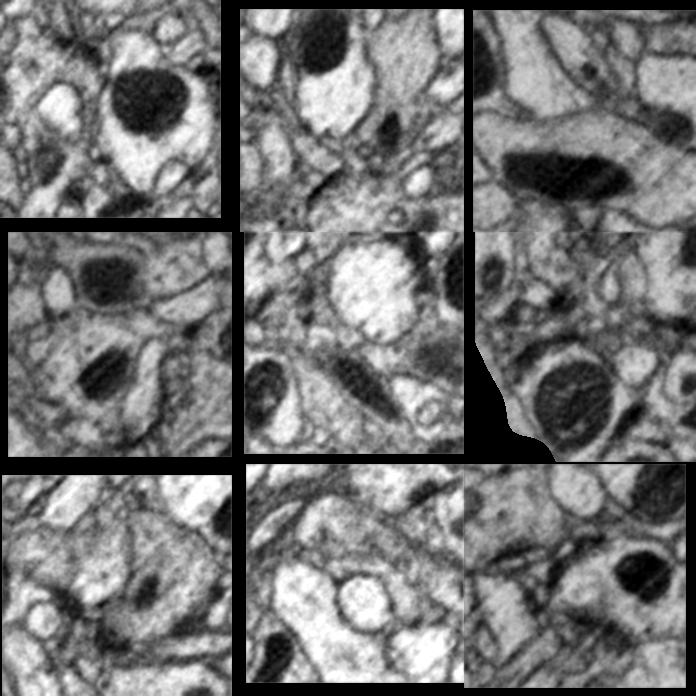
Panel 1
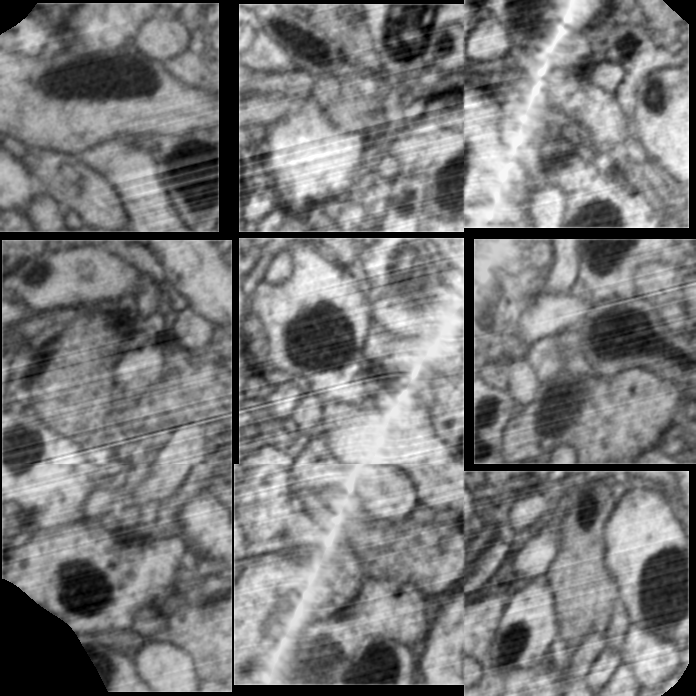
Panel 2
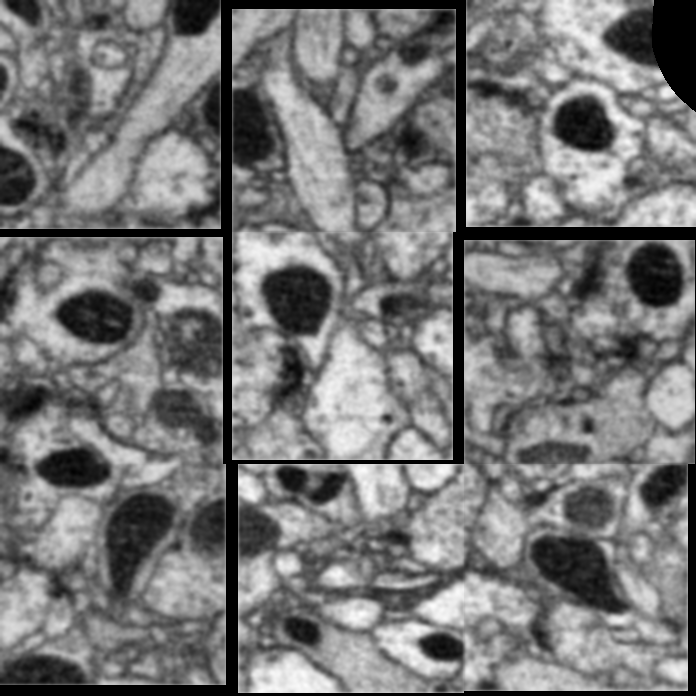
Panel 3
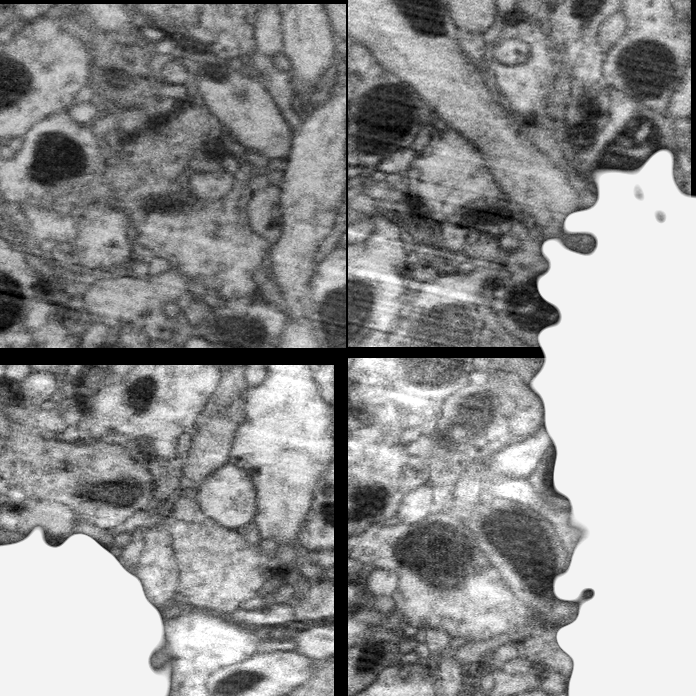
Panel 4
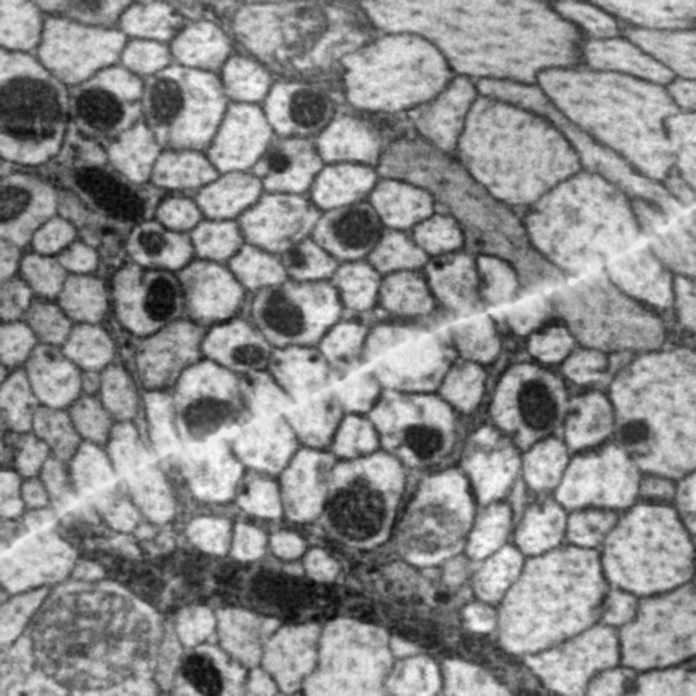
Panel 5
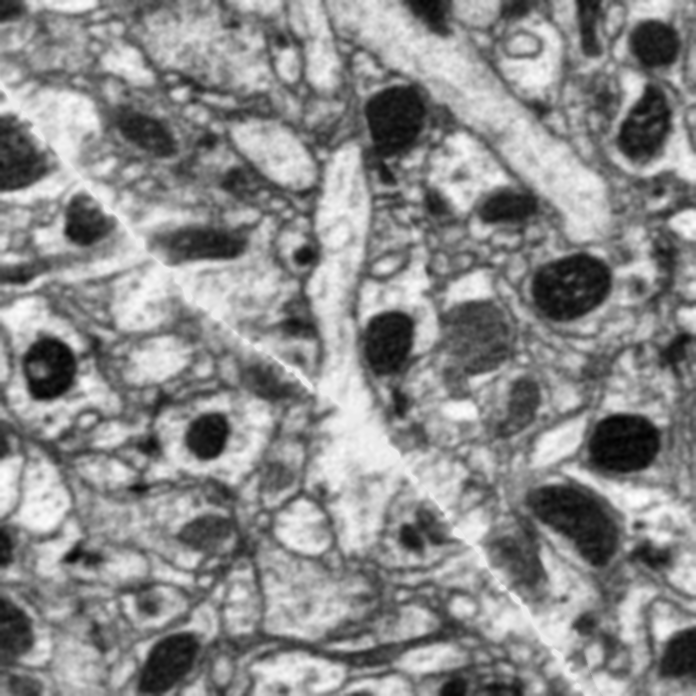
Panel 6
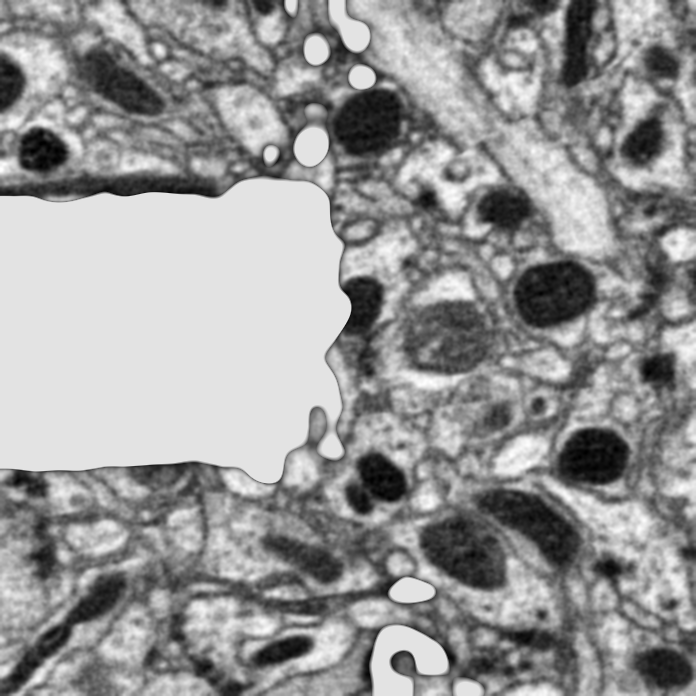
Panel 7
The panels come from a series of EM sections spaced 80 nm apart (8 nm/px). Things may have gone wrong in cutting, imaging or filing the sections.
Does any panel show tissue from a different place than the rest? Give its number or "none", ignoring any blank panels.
5

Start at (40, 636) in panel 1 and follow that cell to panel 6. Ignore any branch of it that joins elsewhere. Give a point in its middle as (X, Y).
(296, 245)

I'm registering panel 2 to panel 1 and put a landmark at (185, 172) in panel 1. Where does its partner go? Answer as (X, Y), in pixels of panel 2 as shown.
(268, 273)

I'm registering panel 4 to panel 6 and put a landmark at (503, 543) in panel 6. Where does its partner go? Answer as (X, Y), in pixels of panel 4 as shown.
(438, 530)

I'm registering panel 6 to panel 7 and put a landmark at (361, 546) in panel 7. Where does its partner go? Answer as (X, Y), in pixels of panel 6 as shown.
(421, 590)

